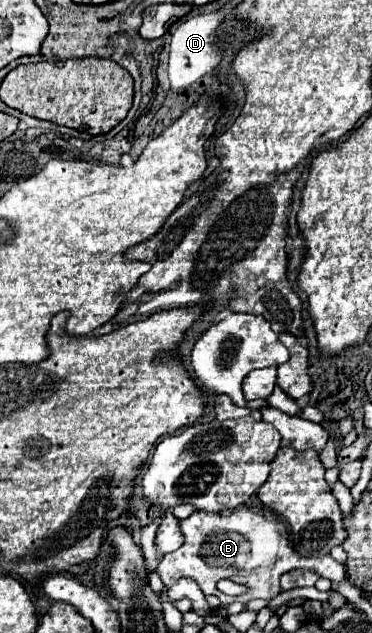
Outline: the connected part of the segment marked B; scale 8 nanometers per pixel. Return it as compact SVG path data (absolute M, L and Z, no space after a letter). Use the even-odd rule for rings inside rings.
M240 506L232 512L192 512L188 518L180 520L180 528L184 534L184 544L162 558L158 566L158 574L166 588L170 588L178 578L192 578L198 582L204 594L214 594L224 604L232 602L248 602L252 598L272 600L282 592L278 578L284 572L294 568L318 572L318 576L328 578L332 582L342 582L346 578L346 570L342 564L334 562L330 556L324 558L304 558L296 554L288 542L288 526L286 522L264 508L248 508ZM220 578L230 578L238 584L246 584L250 590L242 596L226 596L216 588Z

